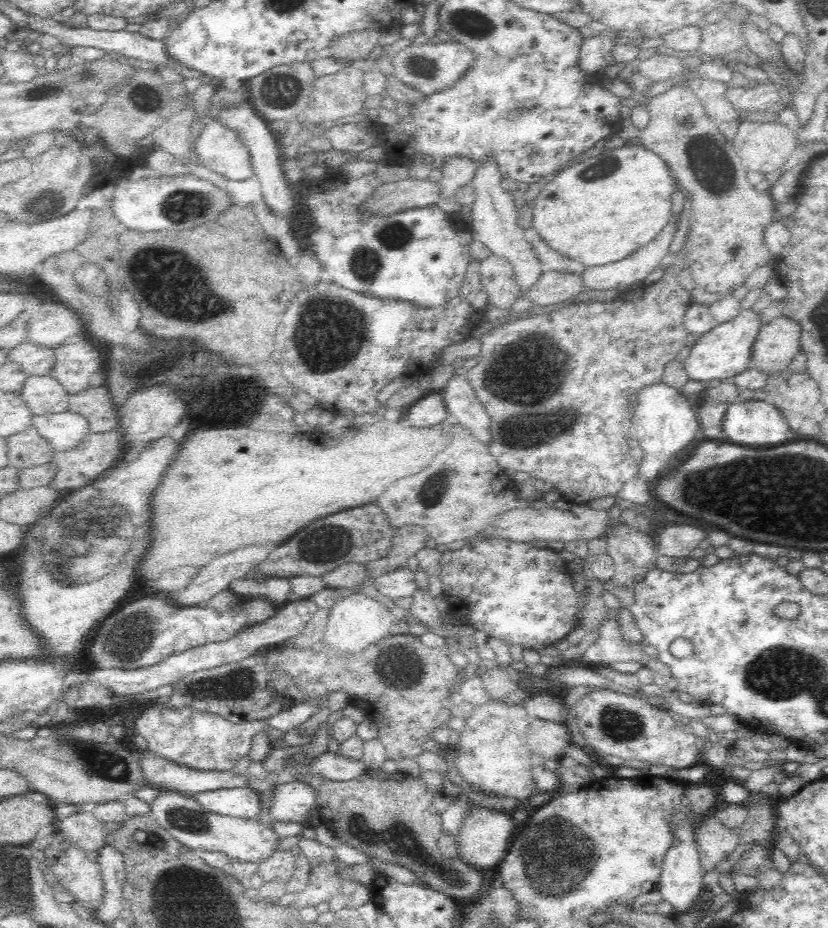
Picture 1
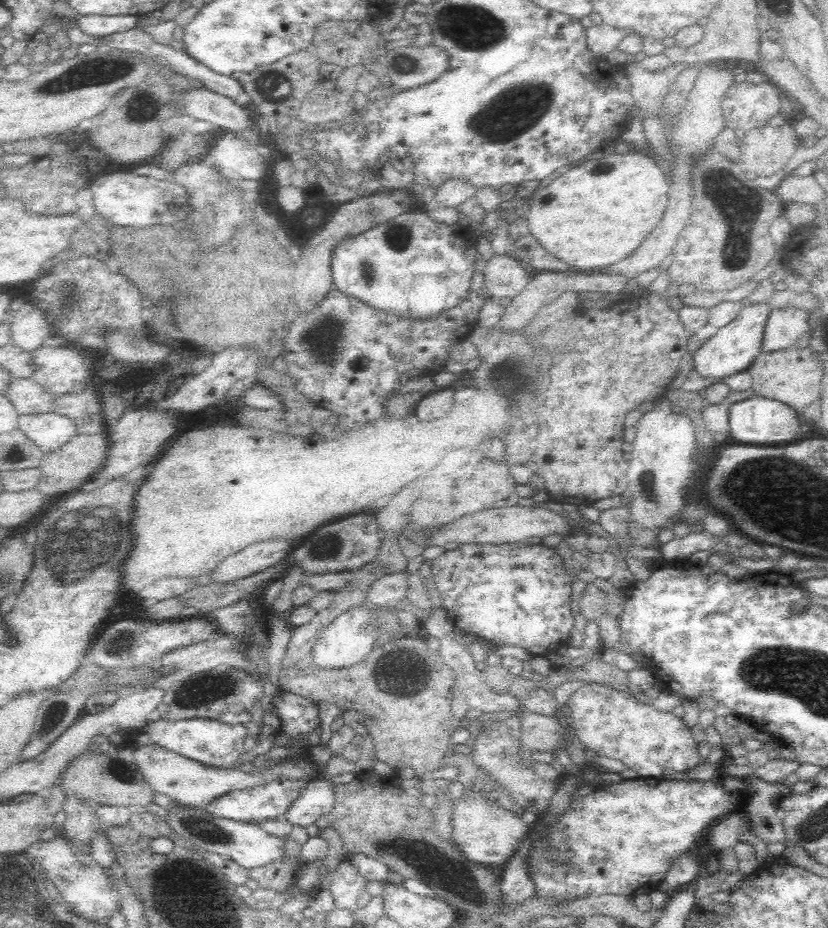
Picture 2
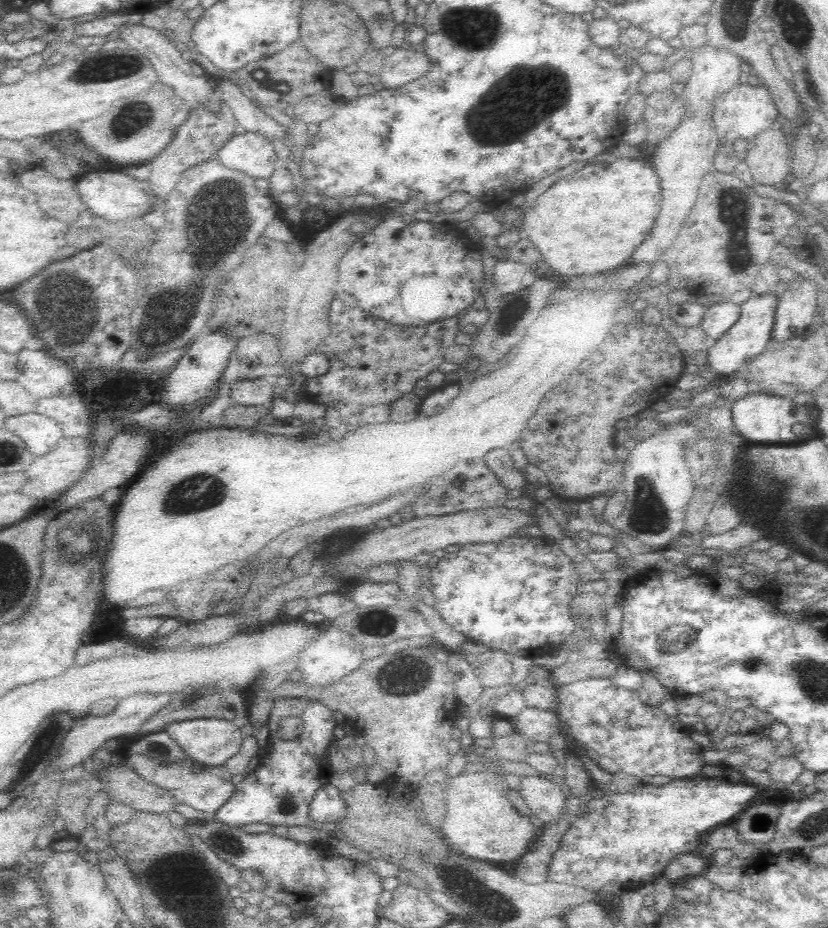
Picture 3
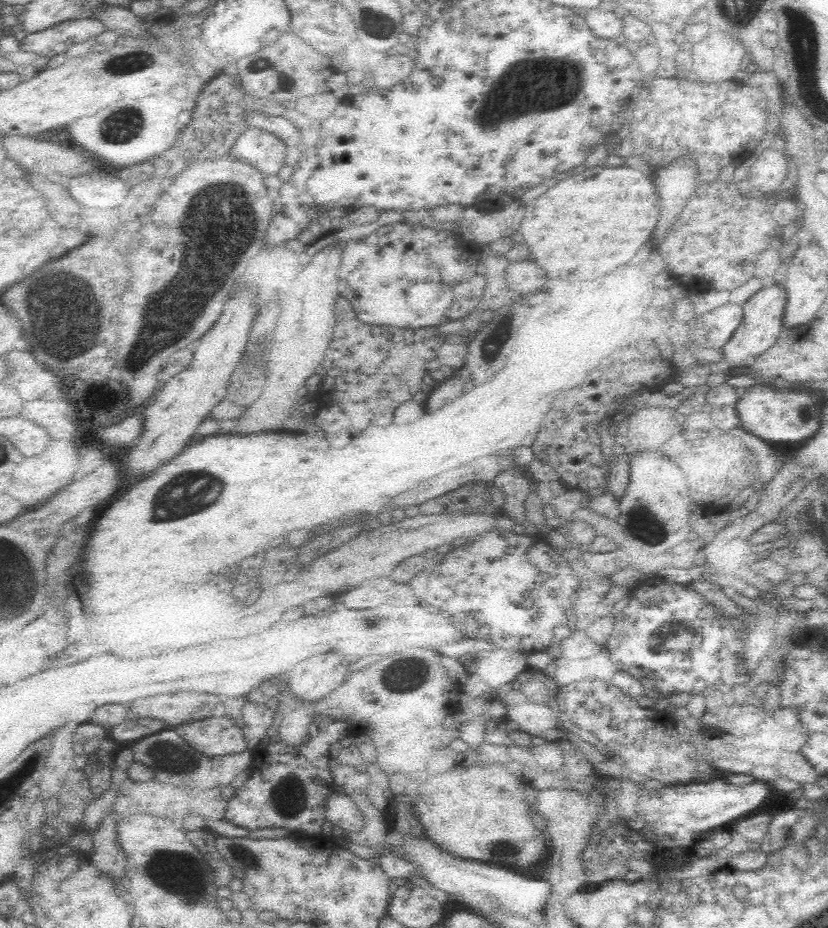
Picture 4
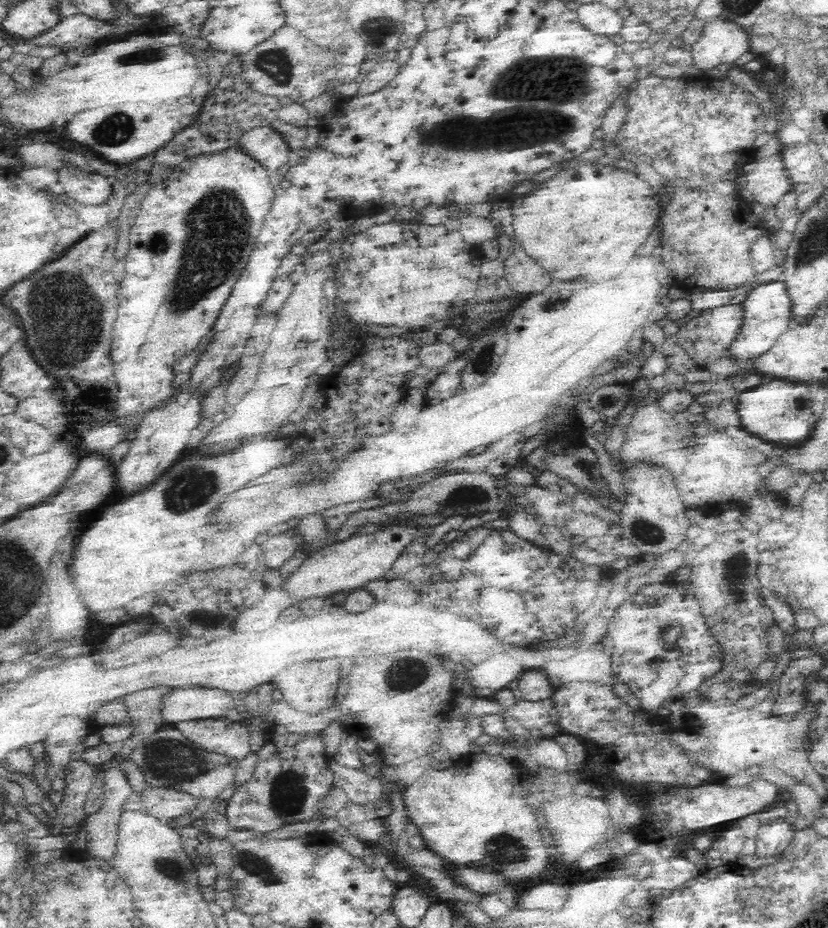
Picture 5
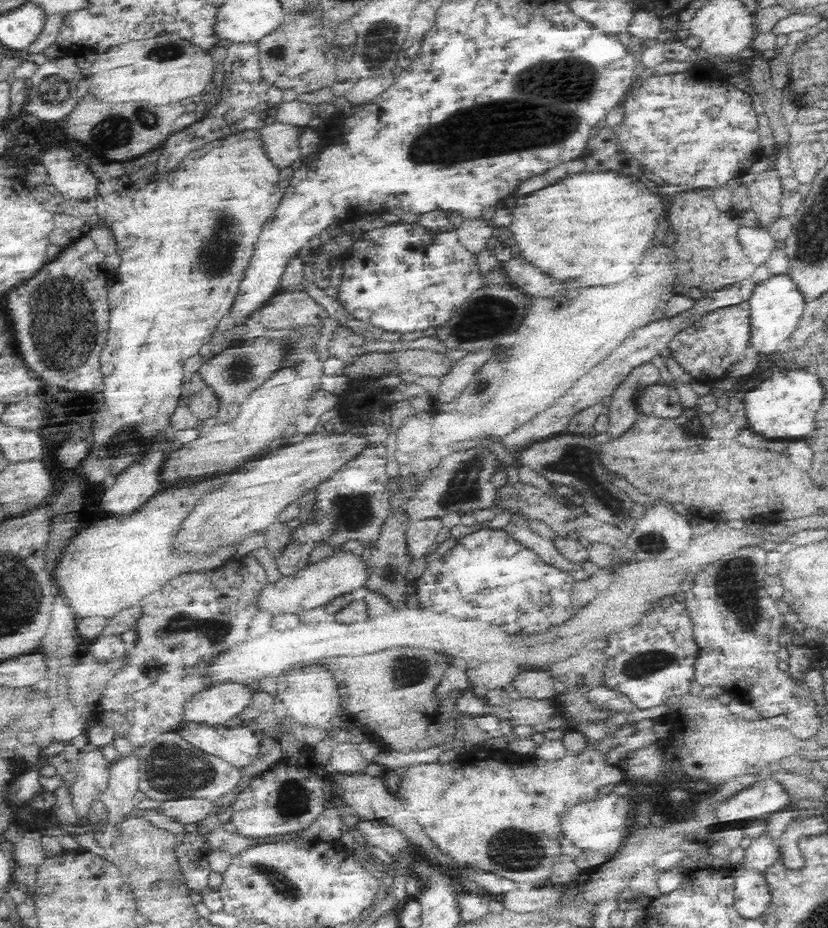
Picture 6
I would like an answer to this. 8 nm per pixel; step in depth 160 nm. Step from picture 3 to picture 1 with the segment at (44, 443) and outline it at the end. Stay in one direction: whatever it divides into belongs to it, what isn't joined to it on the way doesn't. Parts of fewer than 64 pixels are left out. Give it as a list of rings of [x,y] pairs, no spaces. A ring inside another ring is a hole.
[[[68,411],[32,416],[30,426],[38,430],[55,453],[70,450],[88,431],[88,421]]]

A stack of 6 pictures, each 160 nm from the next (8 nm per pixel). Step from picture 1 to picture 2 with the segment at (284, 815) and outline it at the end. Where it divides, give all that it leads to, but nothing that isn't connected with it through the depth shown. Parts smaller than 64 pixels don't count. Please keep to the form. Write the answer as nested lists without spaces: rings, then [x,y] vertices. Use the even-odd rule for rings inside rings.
[[[328,778],[310,781],[298,802],[292,806],[290,812],[286,812],[286,821],[306,829],[315,824],[321,816],[330,814],[336,806],[335,786]]]

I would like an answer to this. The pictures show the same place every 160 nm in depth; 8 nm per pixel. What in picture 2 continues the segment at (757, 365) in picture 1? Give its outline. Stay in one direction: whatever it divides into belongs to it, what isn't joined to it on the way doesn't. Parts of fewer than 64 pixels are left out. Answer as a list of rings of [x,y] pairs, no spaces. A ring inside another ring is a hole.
[[[796,307],[771,309],[761,353],[785,350],[795,345],[798,339],[801,339],[809,331],[810,313]]]

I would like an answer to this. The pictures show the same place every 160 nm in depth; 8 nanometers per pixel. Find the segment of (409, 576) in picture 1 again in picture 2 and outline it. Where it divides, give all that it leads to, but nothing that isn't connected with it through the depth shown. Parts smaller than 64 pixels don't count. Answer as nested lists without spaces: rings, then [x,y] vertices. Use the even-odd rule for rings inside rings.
[[[406,572],[385,574],[374,580],[366,590],[365,605],[380,608],[397,608],[405,605]]]

